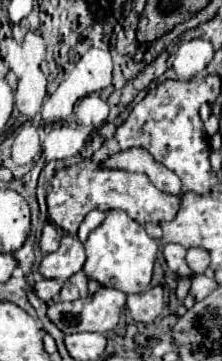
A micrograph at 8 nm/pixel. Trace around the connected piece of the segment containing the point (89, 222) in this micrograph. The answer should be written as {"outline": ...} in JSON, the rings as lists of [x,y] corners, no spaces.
{"outline":[[[90,211],[90,213],[84,217],[84,221],[82,221],[80,229],[78,229],[78,239],[80,239],[80,241],[86,241],[88,233],[94,231],[102,221],[104,221],[104,213],[102,213],[102,211]]]}

